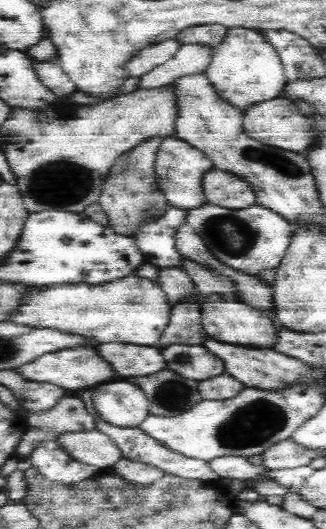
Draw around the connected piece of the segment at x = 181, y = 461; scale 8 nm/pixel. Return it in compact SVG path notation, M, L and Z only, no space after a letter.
M98 419L98 429L102 433L109 435L112 441L118 446L122 452L122 457L130 461L142 463L168 474L178 475L190 479L199 480L216 480L221 479L221 475L212 469L211 462L186 456L181 456L180 453L172 452L168 448L164 448L162 444L152 440L152 438L144 435L139 427L115 427L110 423L105 423Z

